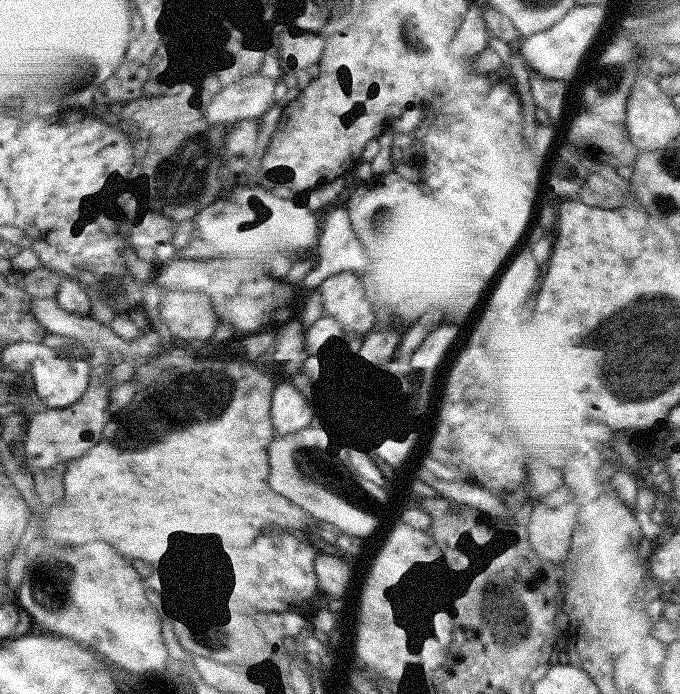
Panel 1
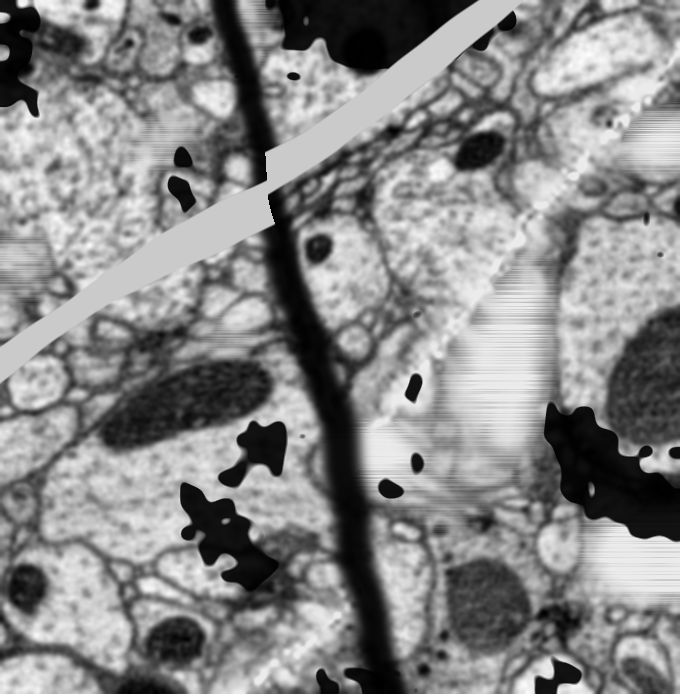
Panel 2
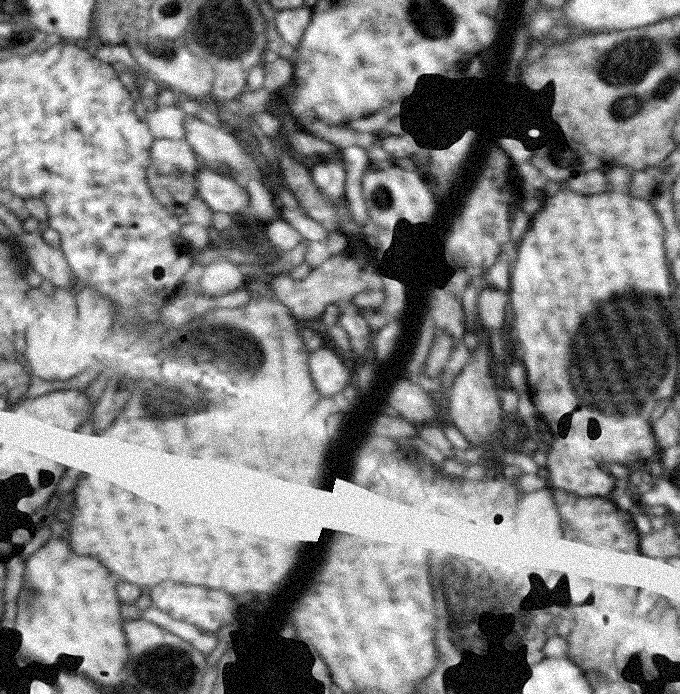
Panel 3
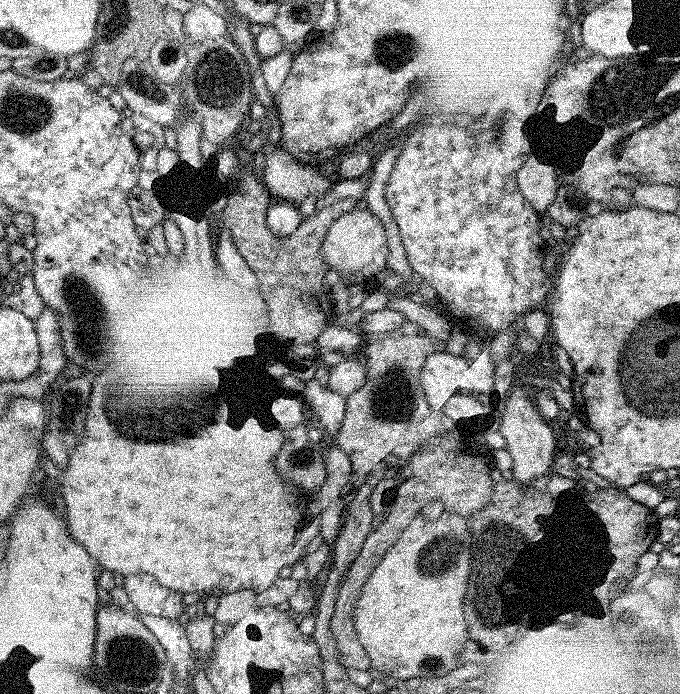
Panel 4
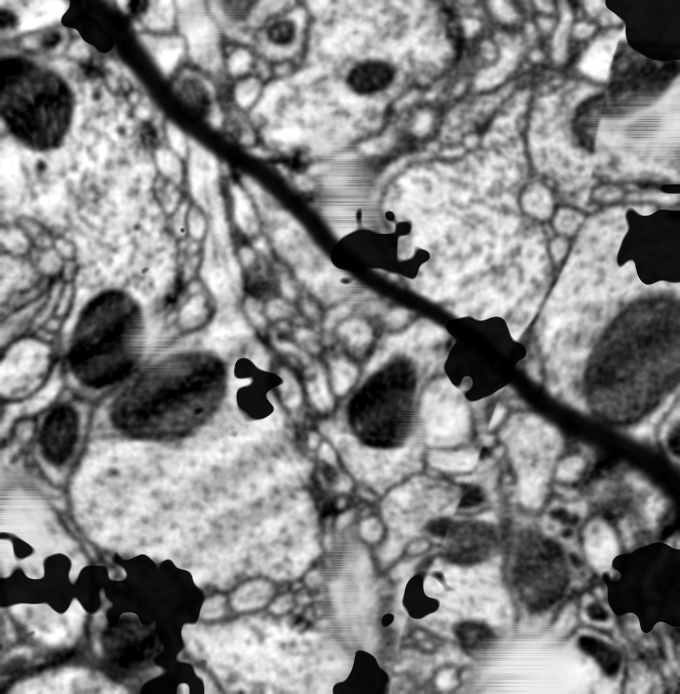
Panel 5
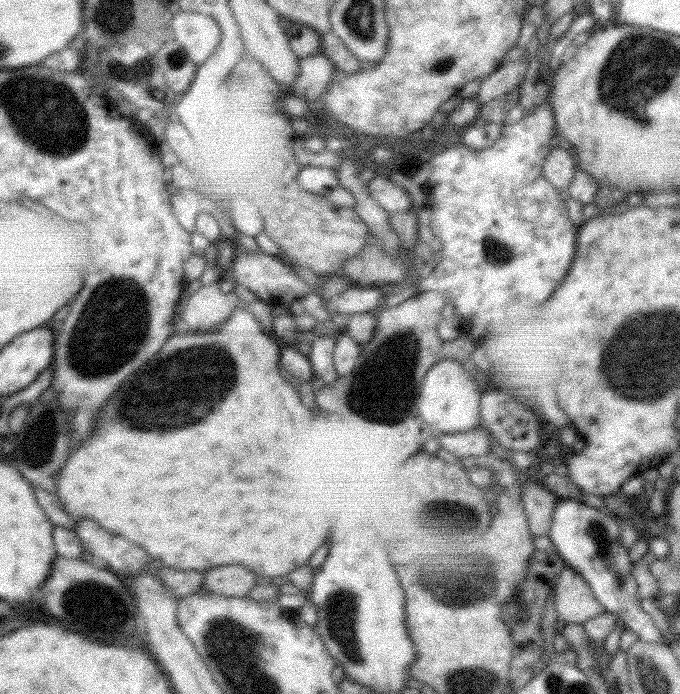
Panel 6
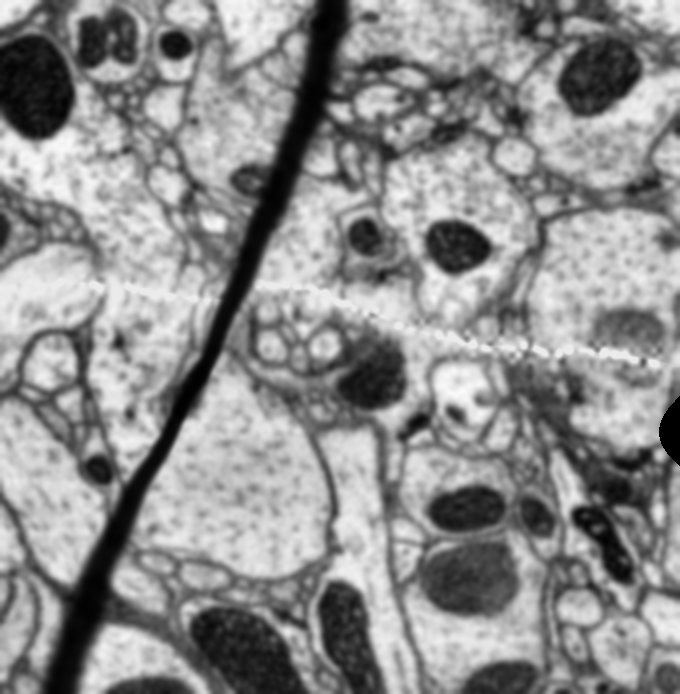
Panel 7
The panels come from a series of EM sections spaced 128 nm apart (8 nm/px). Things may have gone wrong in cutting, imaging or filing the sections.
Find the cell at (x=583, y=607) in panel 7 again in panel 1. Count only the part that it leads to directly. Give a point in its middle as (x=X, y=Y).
(x=549, y=534)

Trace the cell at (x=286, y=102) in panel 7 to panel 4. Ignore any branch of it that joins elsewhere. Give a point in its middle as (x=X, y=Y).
(x=289, y=270)

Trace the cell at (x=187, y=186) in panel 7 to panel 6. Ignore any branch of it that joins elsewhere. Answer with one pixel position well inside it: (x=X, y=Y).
(x=186, y=205)

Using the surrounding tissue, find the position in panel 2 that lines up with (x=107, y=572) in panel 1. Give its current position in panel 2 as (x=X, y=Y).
(x=85, y=584)

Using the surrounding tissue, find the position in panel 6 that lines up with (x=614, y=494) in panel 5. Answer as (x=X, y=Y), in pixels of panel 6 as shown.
(x=579, y=536)

